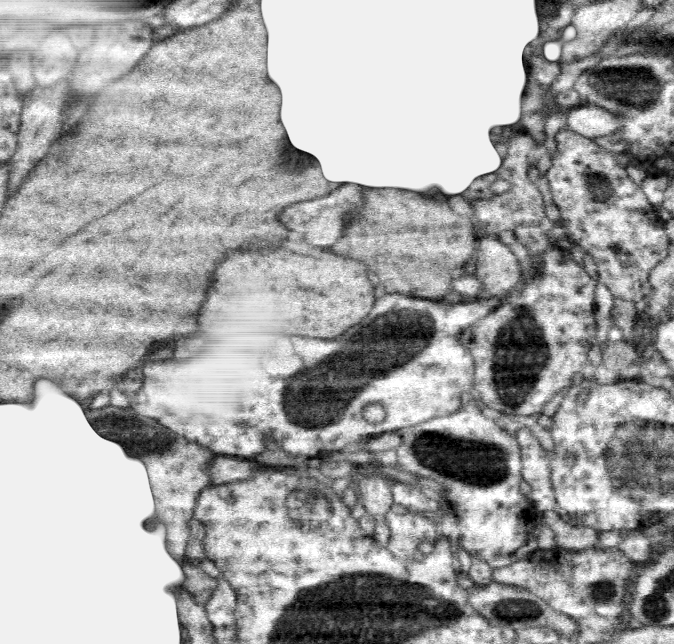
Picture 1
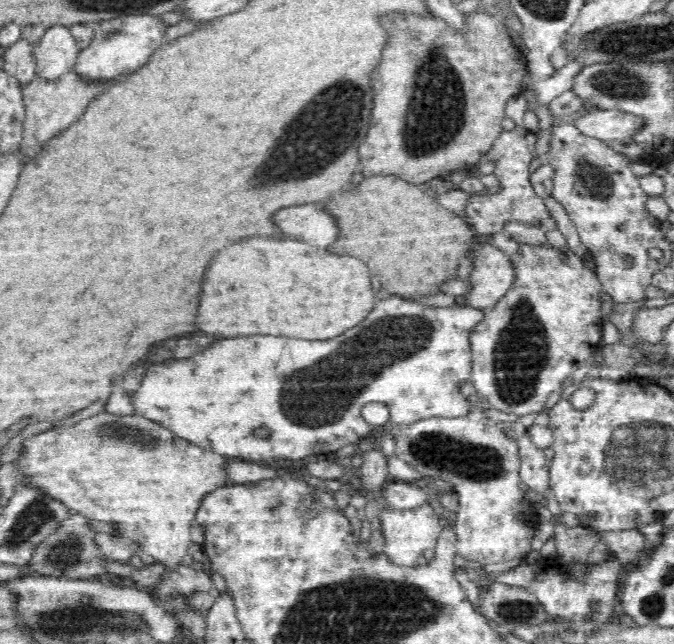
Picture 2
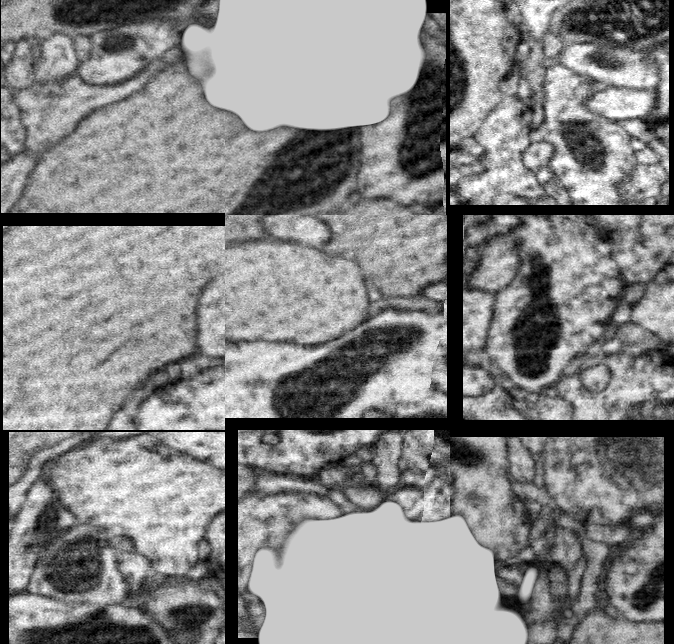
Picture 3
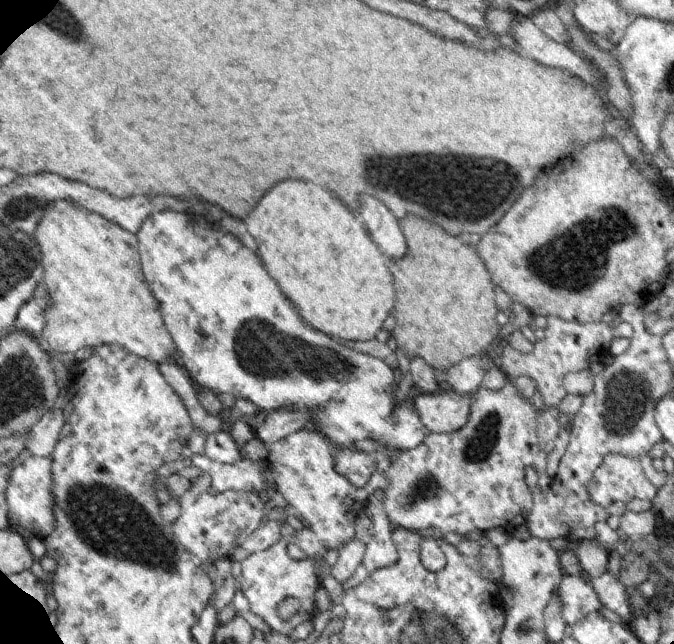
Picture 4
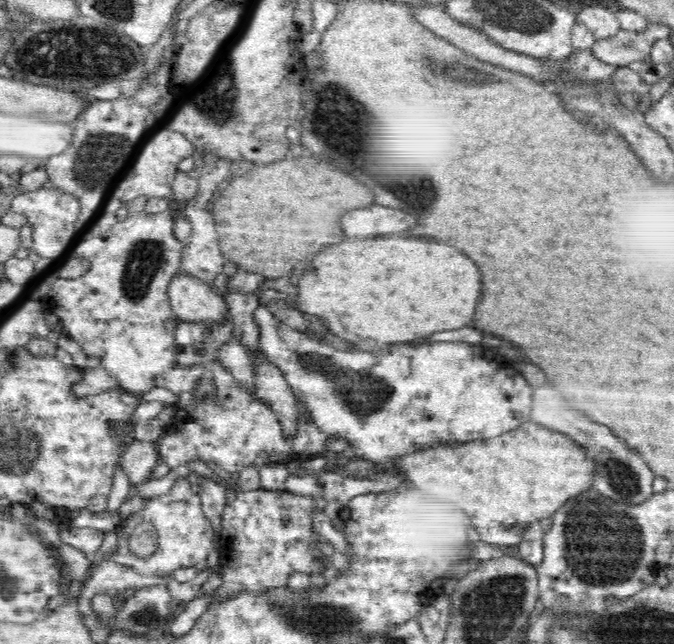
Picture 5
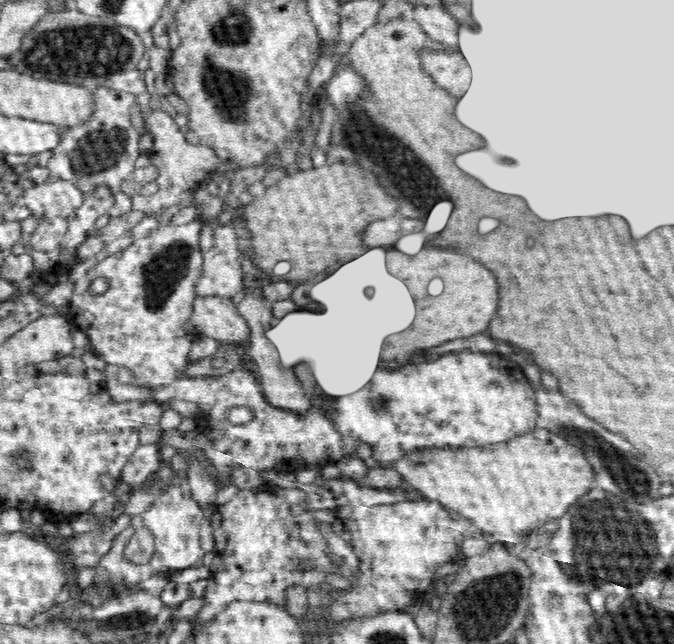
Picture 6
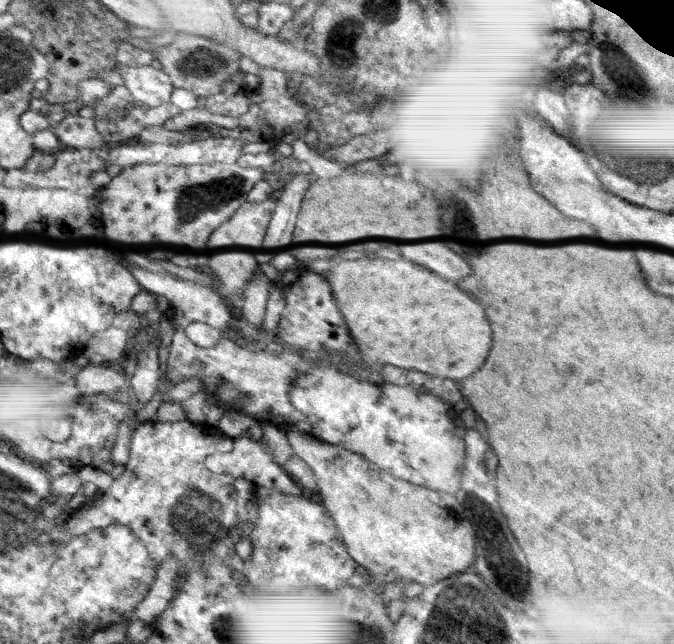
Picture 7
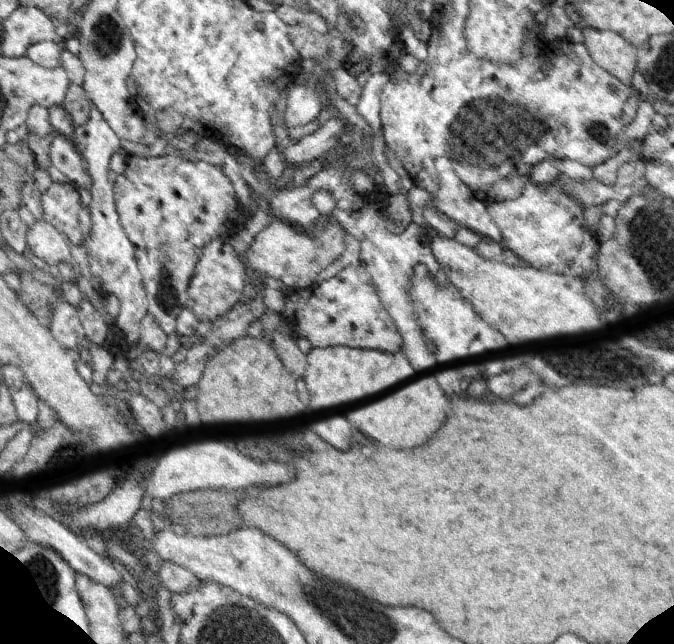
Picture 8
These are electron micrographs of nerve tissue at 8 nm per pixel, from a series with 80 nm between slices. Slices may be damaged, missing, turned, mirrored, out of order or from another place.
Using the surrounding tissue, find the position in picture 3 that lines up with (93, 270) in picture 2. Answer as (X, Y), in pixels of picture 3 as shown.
(94, 294)

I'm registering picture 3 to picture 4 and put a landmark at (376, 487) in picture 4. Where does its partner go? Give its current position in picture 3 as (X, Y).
(503, 375)

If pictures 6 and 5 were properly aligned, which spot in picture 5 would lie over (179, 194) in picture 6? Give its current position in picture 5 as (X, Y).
(154, 179)

